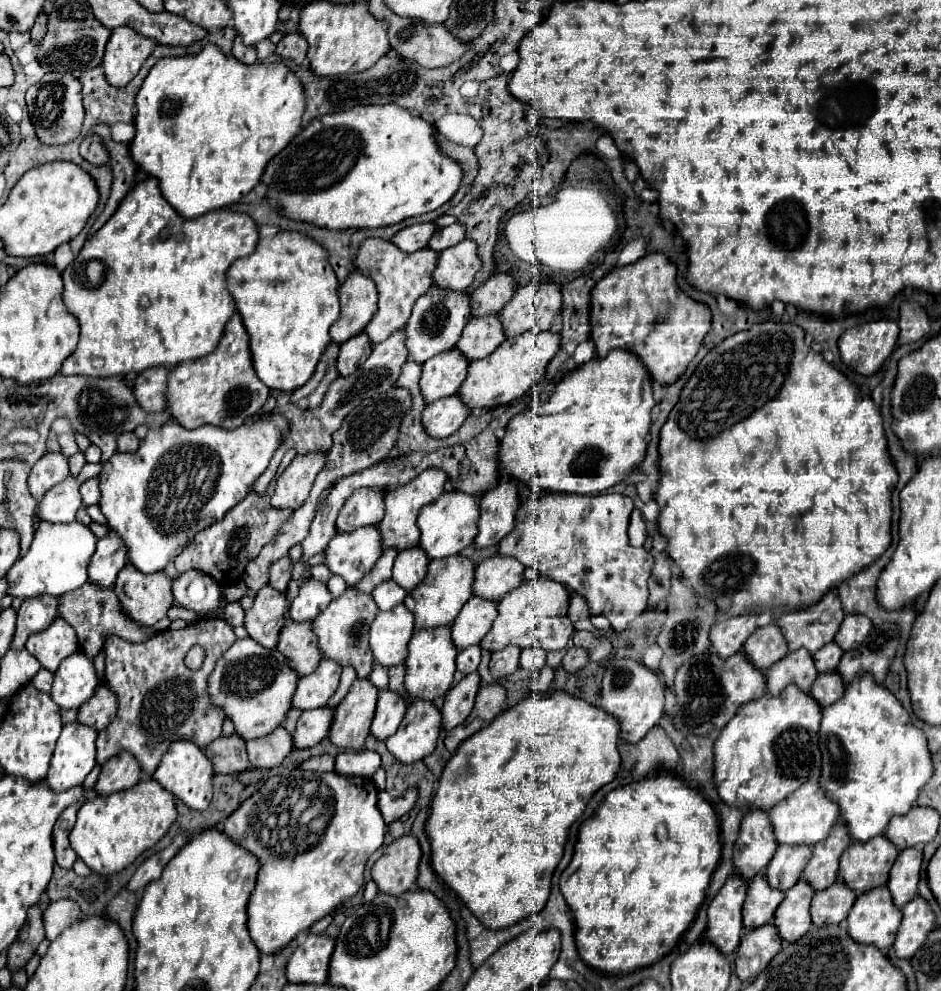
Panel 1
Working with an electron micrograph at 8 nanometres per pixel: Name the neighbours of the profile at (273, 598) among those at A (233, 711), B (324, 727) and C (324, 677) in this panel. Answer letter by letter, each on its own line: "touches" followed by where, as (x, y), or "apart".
A: touches (261, 644)
B: apart
C: apart

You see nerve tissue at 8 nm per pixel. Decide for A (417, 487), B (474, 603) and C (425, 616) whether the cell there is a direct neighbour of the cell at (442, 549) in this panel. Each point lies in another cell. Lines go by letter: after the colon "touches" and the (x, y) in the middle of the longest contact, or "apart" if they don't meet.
A: touches (418, 513)
B: apart
C: touches (445, 556)

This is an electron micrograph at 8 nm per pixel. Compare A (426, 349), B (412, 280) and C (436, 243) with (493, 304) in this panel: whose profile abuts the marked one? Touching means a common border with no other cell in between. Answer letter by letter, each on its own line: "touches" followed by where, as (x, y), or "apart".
A: touches (470, 304)
B: apart
C: apart

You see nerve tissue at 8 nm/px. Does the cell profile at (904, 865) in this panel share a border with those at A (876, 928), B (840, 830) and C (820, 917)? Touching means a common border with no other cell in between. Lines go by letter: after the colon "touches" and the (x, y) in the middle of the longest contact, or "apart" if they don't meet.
A: touches (892, 899)
B: apart
C: apart

